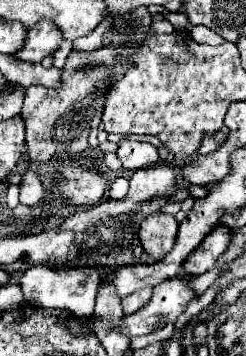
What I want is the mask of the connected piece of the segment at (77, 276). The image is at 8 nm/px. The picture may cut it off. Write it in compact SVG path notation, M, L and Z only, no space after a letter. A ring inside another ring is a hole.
M35 264L27 272L21 274L19 286L23 288L25 300L31 304L39 304L45 308L67 308L77 316L89 318L95 308L97 278L99 278L99 268L95 266L55 270L44 264Z

